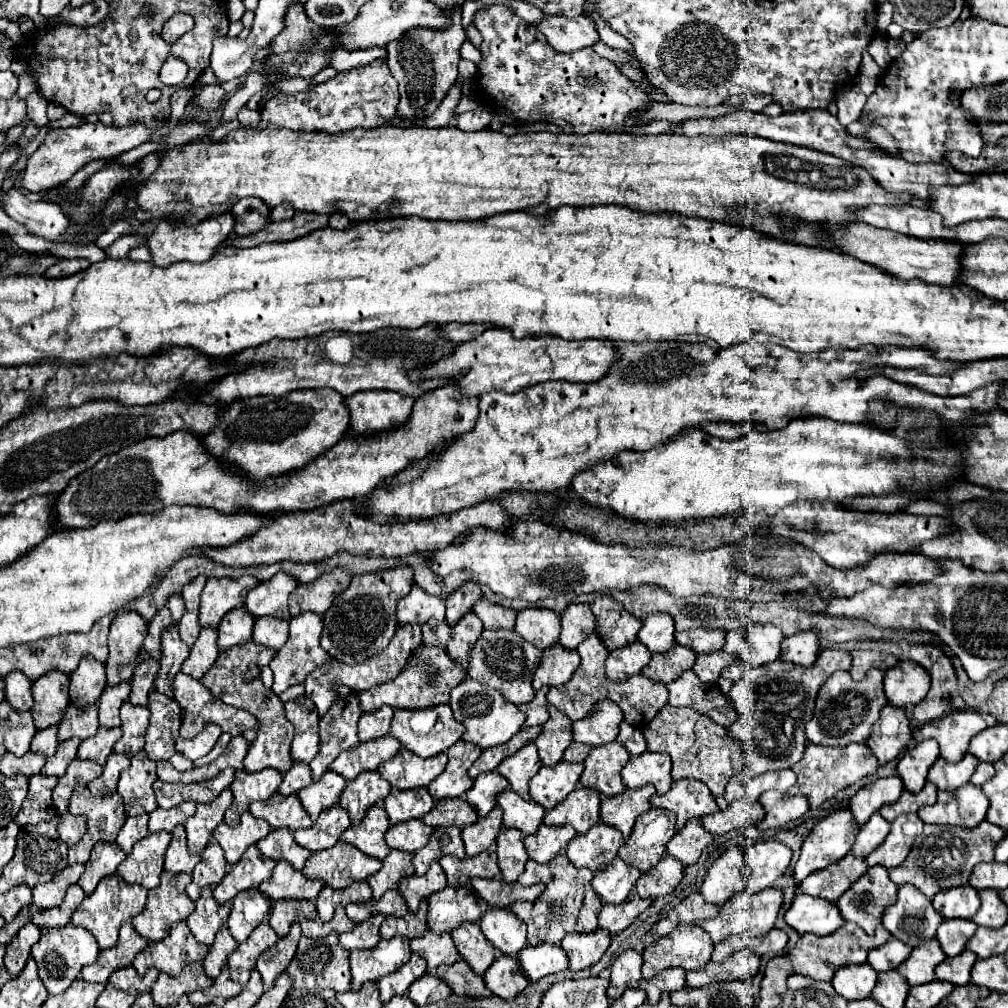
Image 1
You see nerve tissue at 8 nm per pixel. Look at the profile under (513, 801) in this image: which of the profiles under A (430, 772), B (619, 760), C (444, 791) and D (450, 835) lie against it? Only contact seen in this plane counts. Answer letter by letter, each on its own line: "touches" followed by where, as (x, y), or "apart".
A: apart
B: apart
C: apart
D: apart

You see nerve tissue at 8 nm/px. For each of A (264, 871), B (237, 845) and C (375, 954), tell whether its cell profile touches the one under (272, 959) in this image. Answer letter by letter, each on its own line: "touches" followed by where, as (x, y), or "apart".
A: apart
B: apart
C: apart

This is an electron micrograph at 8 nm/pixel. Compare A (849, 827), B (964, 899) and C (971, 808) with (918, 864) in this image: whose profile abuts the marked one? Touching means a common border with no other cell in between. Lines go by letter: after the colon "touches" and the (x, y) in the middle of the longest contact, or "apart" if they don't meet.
A: apart
B: touches (947, 889)
C: touches (955, 825)

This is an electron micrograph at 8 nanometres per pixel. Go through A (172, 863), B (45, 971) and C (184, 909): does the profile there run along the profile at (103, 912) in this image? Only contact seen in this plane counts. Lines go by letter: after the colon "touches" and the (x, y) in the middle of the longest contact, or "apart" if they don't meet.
A: apart
B: touches (88, 931)
C: touches (143, 909)

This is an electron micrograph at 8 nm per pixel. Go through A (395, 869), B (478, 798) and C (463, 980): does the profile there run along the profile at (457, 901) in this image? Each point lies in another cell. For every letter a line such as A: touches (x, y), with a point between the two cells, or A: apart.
A: apart
B: apart
C: apart

